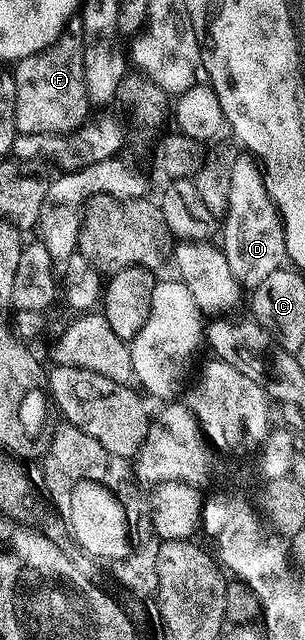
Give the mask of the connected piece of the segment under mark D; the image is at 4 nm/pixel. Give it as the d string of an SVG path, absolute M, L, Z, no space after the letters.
M240 155L236 161L236 167L232 169L232 187L228 191L228 207L220 221L220 248L224 259L228 261L228 268L232 275L238 280L243 290L252 291L272 271L283 268L287 260L286 244L282 235L282 222L278 215L278 209L274 206L274 201L266 191L266 185L262 182L263 172L256 166L253 157Z

